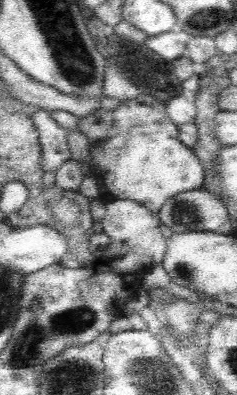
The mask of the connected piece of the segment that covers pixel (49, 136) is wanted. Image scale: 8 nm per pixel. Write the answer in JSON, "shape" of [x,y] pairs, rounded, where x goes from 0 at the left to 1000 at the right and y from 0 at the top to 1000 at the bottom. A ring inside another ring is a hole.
{"shape":[[[148,278],[131,296],[173,370],[181,435],[236,435],[283,405],[304,400],[283,362],[287,339],[190,278]]]}

